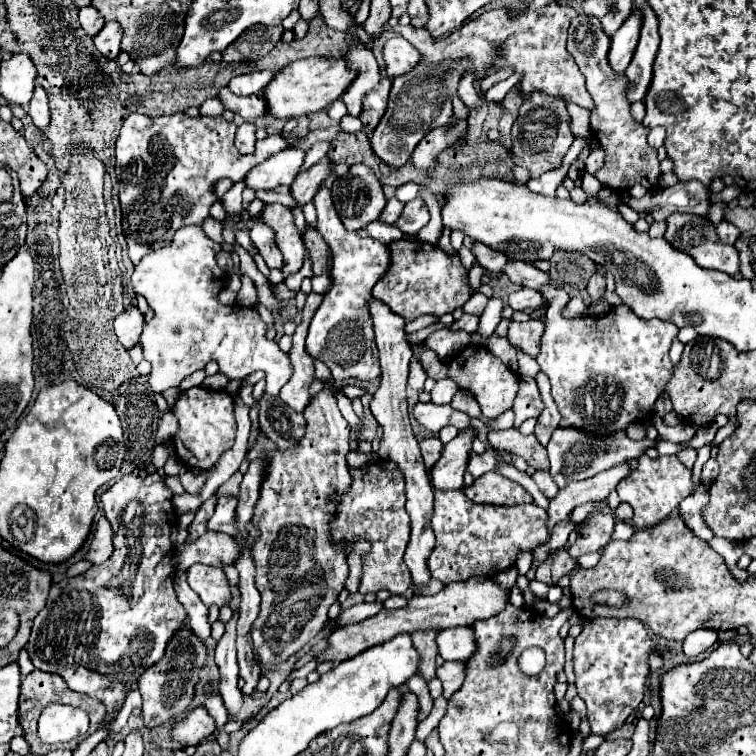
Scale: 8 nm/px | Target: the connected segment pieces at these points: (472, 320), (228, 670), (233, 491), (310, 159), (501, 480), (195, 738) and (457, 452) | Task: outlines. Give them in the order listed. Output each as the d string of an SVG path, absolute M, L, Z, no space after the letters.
M464 312L464 316L462 316L460 320L456 320L456 322L452 324L452 328L454 328L454 330L460 328L460 330L466 330L466 332L472 334L472 332L478 328L478 320L480 320L480 318L478 318L476 314L466 314L466 312Z
M238 612L226 622L226 632L216 646L216 664L220 668L218 692L230 714L236 714L242 706L242 692L238 690L238 660L236 660L236 622Z
M236 472L226 484L222 484L222 486L216 490L214 498L222 498L222 496L238 496L238 486L240 486L240 482L242 482L242 474Z
M316 142L308 152L306 152L306 158L304 158L304 166L300 168L300 172L304 172L304 170L308 170L310 166L314 166L314 164L318 164L324 156L326 156L326 152L328 152L328 144L330 142Z
M486 472L484 476L476 478L472 486L462 488L466 498L470 498L472 502L480 502L480 504L508 504L508 506L516 506L516 504L526 504L532 502L532 496L516 482L496 474L496 472Z
M198 706L196 710L190 710L184 720L178 720L172 730L172 738L182 742L184 746L196 746L204 736L212 734L216 730L214 718L208 714L204 706Z
M464 432L444 446L440 460L432 466L428 474L434 490L460 490L464 486L462 476L466 472L470 444L472 444L472 434Z

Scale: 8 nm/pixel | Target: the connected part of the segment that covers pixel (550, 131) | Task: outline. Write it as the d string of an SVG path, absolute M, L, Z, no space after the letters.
M536 92L528 102L520 106L520 114L512 126L512 162L530 170L530 178L538 178L548 170L562 164L574 134L570 132L570 116L566 112L566 102Z

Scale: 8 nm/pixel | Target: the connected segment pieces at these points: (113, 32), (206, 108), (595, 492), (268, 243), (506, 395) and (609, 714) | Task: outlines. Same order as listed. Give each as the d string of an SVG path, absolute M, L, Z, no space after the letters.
M106 22L104 28L94 36L94 44L102 56L116 58L120 54L120 38L122 38L120 24L118 22Z
M209 98L199 107L200 114L203 116L220 116L224 112L223 104L218 98Z
M626 462L610 468L610 470L604 470L600 474L596 474L594 478L588 478L588 480L582 480L582 482L570 482L568 486L564 486L558 496L554 496L548 504L548 526L550 530L566 520L570 516L570 512L584 504L584 502L592 502L592 500L602 500L610 494L610 490L616 488L616 484L626 478L630 474L630 468Z
M256 222L250 228L250 240L258 246L268 268L282 268L282 252L274 242L274 232L264 222Z
M424 342L410 344L410 348L414 354L420 354L420 364L424 368L426 376L430 376L434 380L440 380L440 378L454 380L460 390L464 390L476 398L476 402L480 404L482 414L486 418L496 418L504 410L512 408L512 402L514 402L516 392L518 392L518 374L514 370L510 370L500 358L496 358L488 348L478 348L478 346L470 344L458 356L444 360L444 362Z
M594 618L584 624L584 630L574 642L574 672L578 696L586 702L592 734L606 736L620 728L642 702L646 676L650 672L650 652L656 652L656 644L648 628L638 620Z

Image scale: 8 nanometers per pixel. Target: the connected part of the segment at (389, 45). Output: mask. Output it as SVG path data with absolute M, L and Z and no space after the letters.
M392 36L390 40L386 40L382 56L386 62L386 74L390 78L406 74L420 60L420 52L410 46L410 42L406 42L402 36Z

